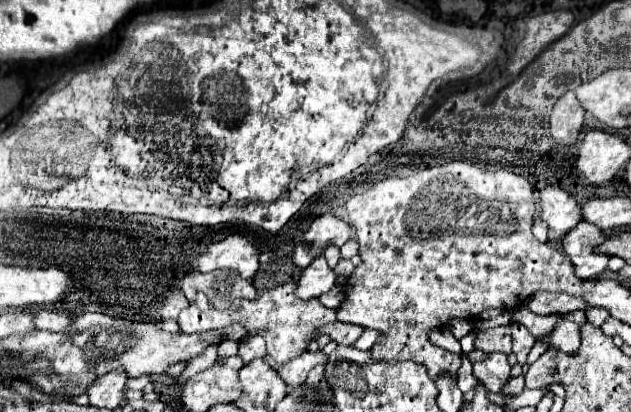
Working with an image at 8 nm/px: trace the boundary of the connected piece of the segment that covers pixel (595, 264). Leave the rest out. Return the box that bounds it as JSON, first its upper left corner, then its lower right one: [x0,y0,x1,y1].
[564,221,612,279]

